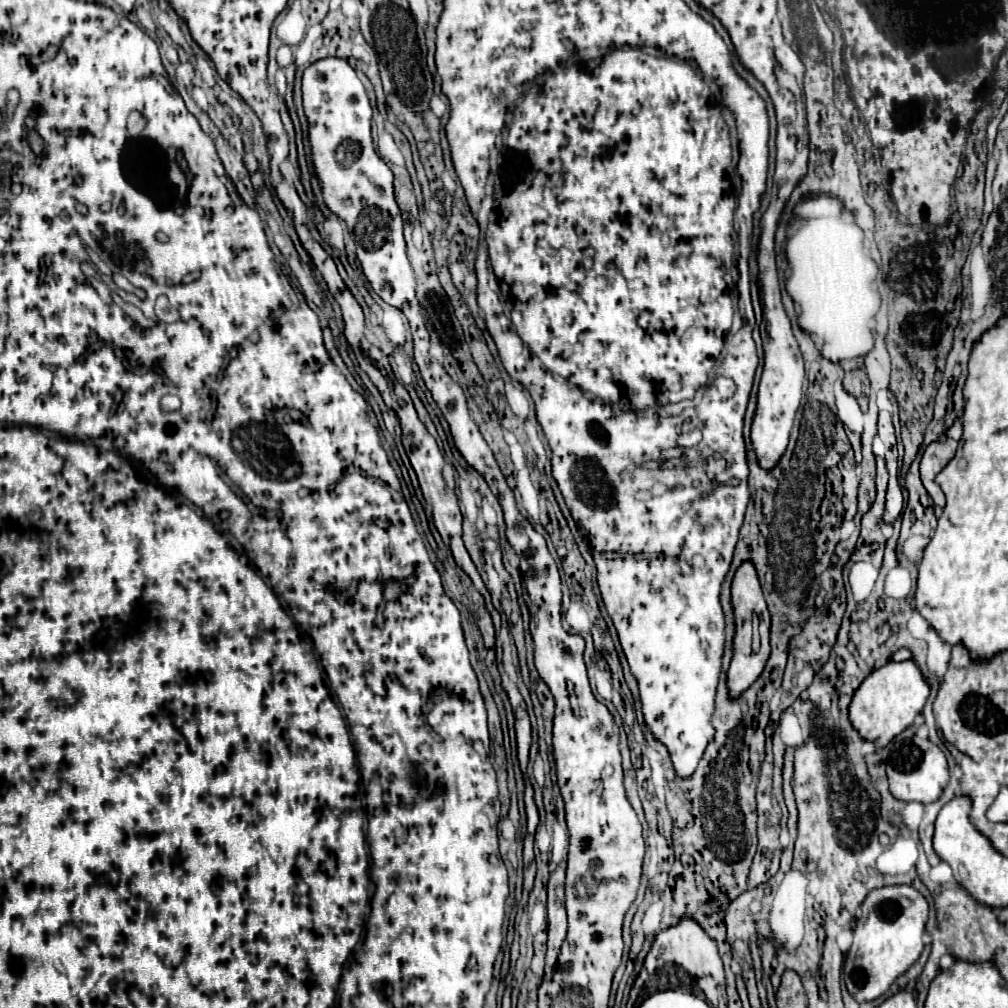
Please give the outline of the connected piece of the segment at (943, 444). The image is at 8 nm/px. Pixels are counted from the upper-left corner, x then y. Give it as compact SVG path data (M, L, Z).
M940 438L936 442L932 442L924 456L922 456L922 462L920 462L920 476L922 476L922 482L924 482L924 488L928 490L930 498L934 500L934 504L938 508L944 508L946 504L946 498L944 498L944 492L942 488L936 484L936 476L944 470L944 466L954 458L954 452L956 452L956 440L952 438Z

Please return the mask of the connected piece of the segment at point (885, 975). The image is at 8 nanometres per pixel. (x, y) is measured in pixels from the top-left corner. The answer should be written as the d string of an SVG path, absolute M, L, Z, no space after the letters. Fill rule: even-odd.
M882 886L872 890L862 902L862 914L854 928L854 942L844 962L844 982L856 1002L882 996L892 982L904 974L924 950L924 932L928 922L928 902L912 886Z

